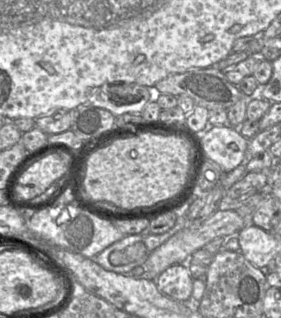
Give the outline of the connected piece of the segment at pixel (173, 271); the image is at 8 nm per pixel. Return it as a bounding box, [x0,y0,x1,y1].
[154,264,193,302]

